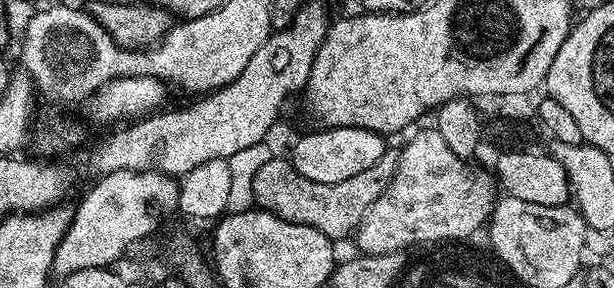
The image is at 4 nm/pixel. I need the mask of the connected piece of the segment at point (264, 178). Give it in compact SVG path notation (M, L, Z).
M387 148L376 164L348 180L340 180L340 184L316 184L316 180L308 180L308 176L300 176L289 157L271 156L257 169L252 180L254 201L261 209L280 216L280 220L316 228L332 240L346 238L349 234L351 237L364 220L368 208L372 208L372 204L376 204L376 200L380 200L388 188L398 167L398 155L397 149Z

